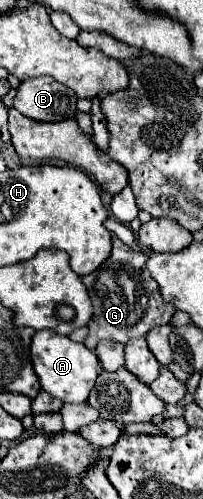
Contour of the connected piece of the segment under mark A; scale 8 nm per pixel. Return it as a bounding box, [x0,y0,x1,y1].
[30,330,98,404]

